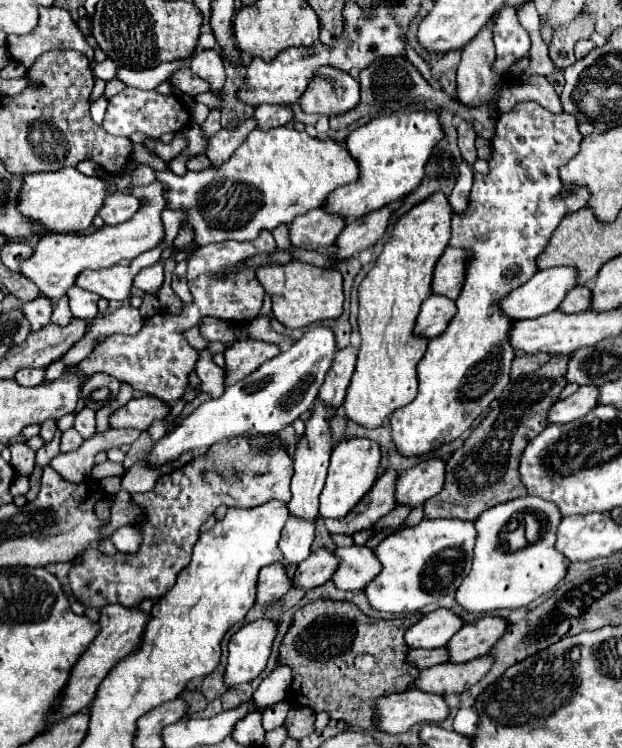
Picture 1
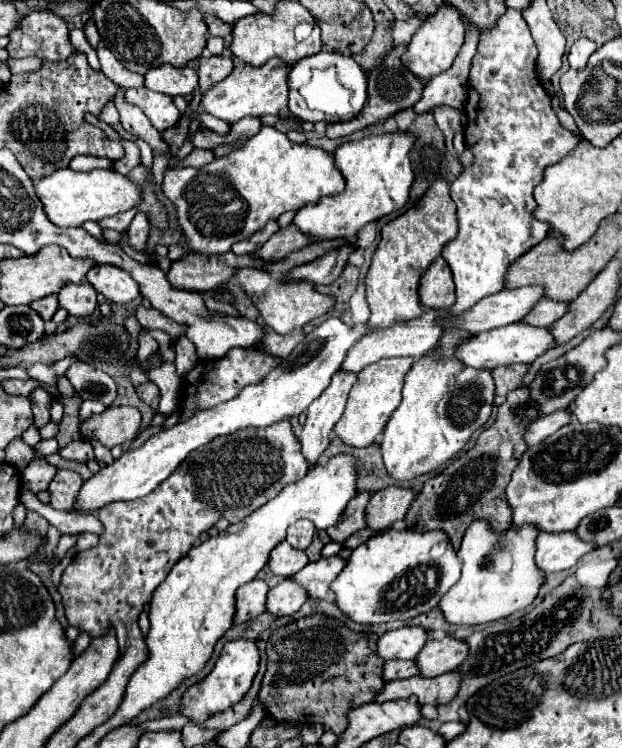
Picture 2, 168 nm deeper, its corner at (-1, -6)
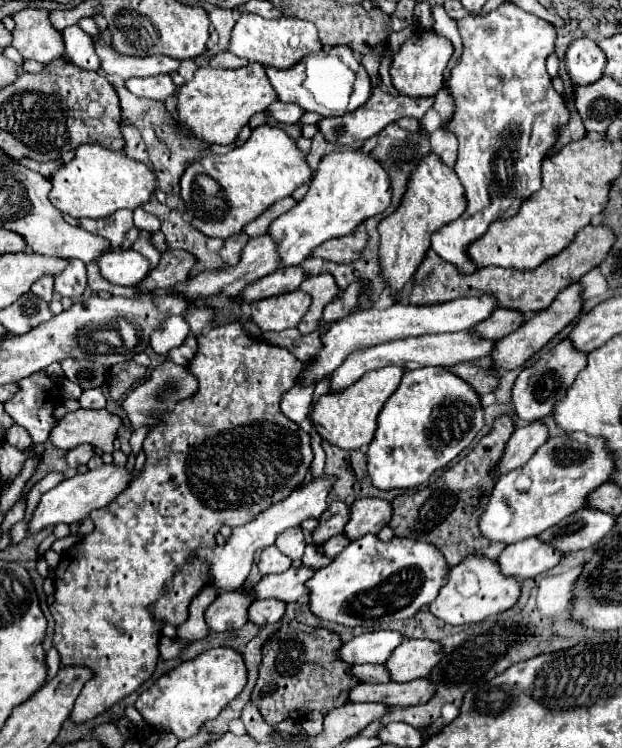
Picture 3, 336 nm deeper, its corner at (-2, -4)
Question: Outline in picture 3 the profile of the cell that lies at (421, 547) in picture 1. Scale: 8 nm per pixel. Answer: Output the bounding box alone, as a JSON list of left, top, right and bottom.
[307,534,449,630]

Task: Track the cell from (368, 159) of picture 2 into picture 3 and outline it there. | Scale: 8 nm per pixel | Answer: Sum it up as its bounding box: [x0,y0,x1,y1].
[269,148,391,264]

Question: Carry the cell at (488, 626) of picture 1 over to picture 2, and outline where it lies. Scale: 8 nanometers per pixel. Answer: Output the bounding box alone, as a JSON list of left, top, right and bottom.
[414,636,468,678]

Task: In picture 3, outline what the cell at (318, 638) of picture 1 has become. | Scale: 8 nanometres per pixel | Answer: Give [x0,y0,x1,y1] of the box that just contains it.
[251,624,361,726]

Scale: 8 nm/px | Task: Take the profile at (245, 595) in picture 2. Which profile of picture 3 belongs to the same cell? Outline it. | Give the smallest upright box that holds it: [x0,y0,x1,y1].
[205,590,255,632]

